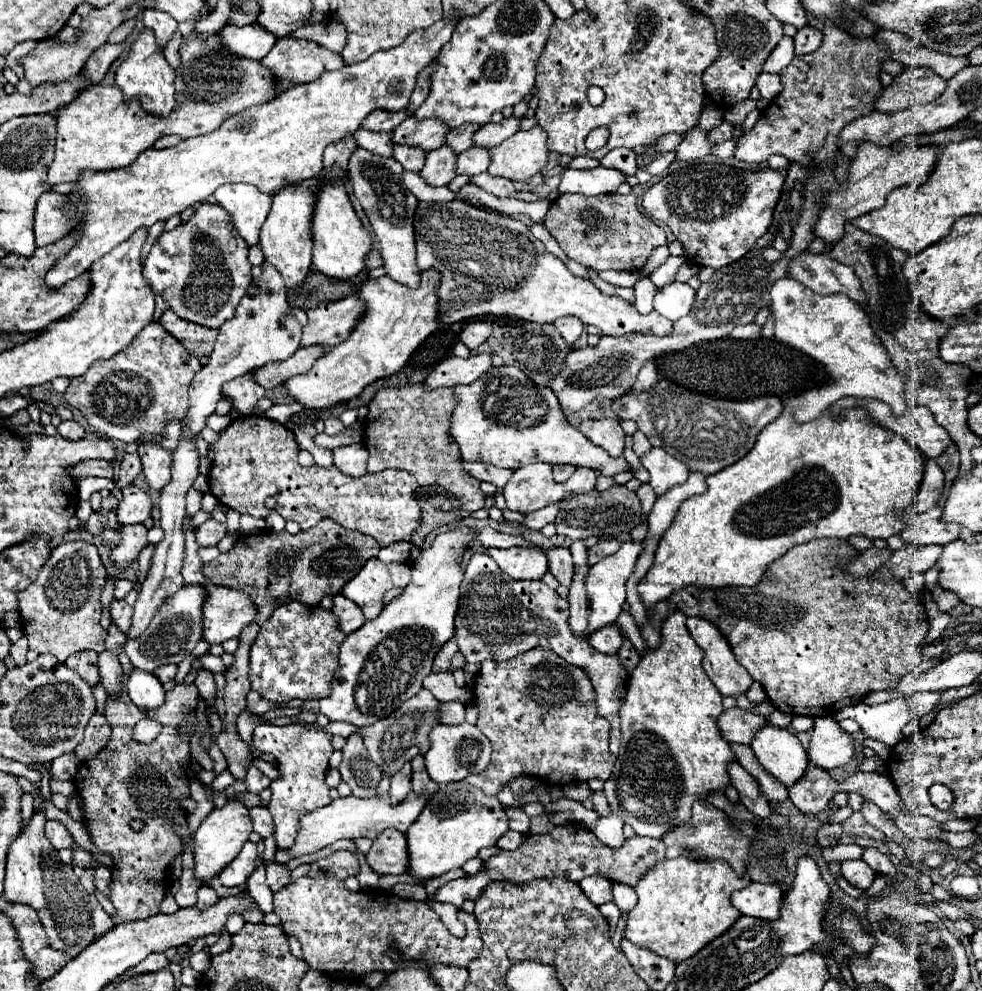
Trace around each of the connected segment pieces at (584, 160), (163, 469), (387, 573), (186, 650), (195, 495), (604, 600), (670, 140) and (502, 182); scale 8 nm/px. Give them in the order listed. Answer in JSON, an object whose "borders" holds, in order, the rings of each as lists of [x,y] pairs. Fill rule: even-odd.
{"borders":[[[[577,156],[567,164],[567,168],[577,168],[577,170],[589,170],[589,168],[595,168],[595,166],[599,166],[599,160],[593,160],[593,158],[587,158],[587,156]]],[[[149,442],[139,446],[139,456],[147,486],[155,492],[161,492],[171,482],[171,452],[155,442]]],[[[369,558],[361,572],[343,586],[343,592],[373,620],[383,610],[383,594],[395,586],[407,586],[411,580],[411,566],[405,562],[385,564],[379,558]]],[[[183,586],[181,592],[167,598],[167,602],[159,608],[151,626],[137,638],[125,642],[125,654],[131,664],[139,670],[153,672],[163,664],[179,664],[185,656],[191,654],[195,644],[201,640],[201,588]]],[[[189,490],[187,492],[187,496],[185,496],[185,502],[187,502],[187,514],[197,514],[199,512],[199,508],[201,508],[201,492],[197,492],[197,490]]],[[[627,540],[621,544],[621,548],[611,554],[605,556],[603,560],[599,560],[595,566],[591,566],[589,570],[589,578],[587,578],[587,598],[589,598],[589,628],[587,634],[595,632],[597,628],[605,626],[605,624],[613,624],[615,618],[619,616],[623,602],[625,602],[625,582],[631,576],[633,568],[635,568],[635,560],[639,558],[641,550],[645,550],[645,542],[635,542],[635,540]]],[[[665,134],[665,136],[661,136],[657,142],[655,142],[655,148],[659,150],[659,152],[671,152],[671,150],[675,150],[677,148],[677,144],[683,140],[683,136],[681,134]]],[[[487,172],[479,174],[479,176],[473,176],[471,178],[471,184],[487,190],[489,194],[497,196],[497,198],[503,198],[503,196],[509,196],[509,198],[516,198],[526,202],[535,202],[538,200],[538,197],[535,193],[529,192],[517,192],[513,188],[513,182],[511,180],[505,180],[505,178],[495,178]]]]}

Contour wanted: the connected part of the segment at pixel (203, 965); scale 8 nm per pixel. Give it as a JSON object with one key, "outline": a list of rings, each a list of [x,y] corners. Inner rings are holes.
{"outline":[[[197,952],[197,954],[191,956],[189,966],[195,968],[197,972],[207,972],[207,970],[209,970],[209,962],[211,962],[211,958],[209,958],[205,952]]]}

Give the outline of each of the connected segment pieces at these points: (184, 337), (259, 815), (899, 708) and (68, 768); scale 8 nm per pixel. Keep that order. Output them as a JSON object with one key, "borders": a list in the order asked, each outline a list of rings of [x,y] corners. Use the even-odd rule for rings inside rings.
{"borders":[[[[165,310],[159,324],[171,332],[171,336],[175,336],[183,348],[193,354],[195,358],[207,358],[213,352],[213,344],[217,338],[217,330],[209,330],[205,326],[181,320],[173,310]]],[[[255,806],[249,812],[251,812],[251,820],[253,820],[253,830],[257,834],[261,834],[261,838],[267,838],[275,830],[273,818],[269,816],[269,810],[261,808],[261,806]]],[[[901,698],[889,700],[879,706],[867,706],[859,702],[857,706],[845,706],[837,712],[837,716],[849,716],[857,720],[865,738],[873,738],[889,746],[895,746],[903,738],[901,728],[917,718],[907,700]]],[[[65,752],[59,758],[53,760],[51,766],[51,778],[59,778],[59,780],[73,780],[75,772],[77,772],[77,756],[75,752]]]]}

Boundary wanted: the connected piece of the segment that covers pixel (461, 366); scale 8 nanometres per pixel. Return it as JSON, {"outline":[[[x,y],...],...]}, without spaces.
{"outline":[[[477,354],[471,358],[457,358],[451,356],[443,360],[427,378],[425,378],[425,390],[433,388],[453,388],[457,384],[471,384],[481,374],[491,370],[491,356],[489,354]]]}

